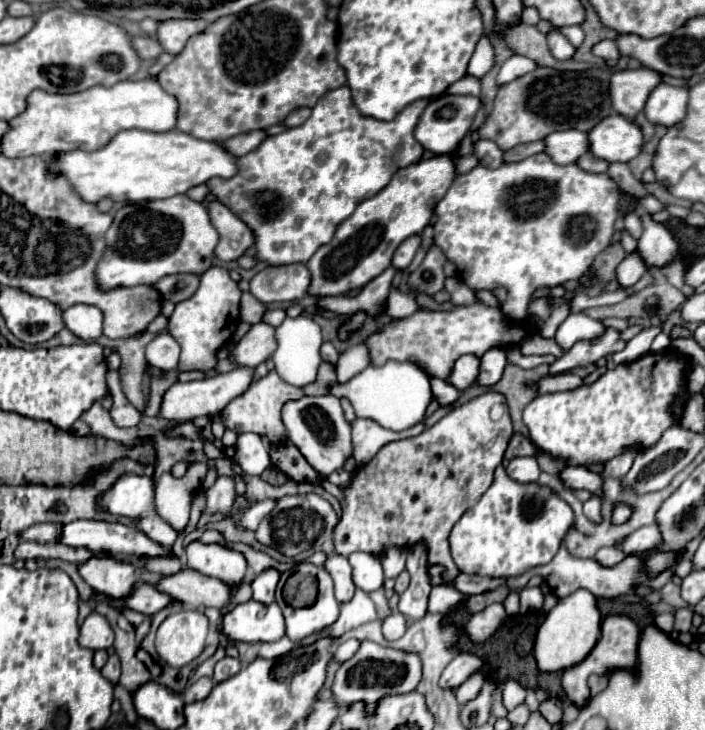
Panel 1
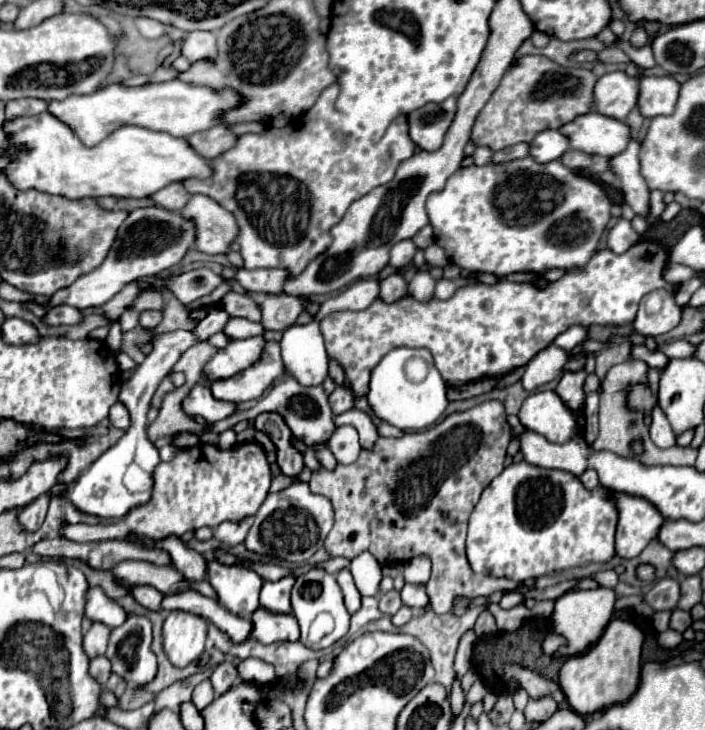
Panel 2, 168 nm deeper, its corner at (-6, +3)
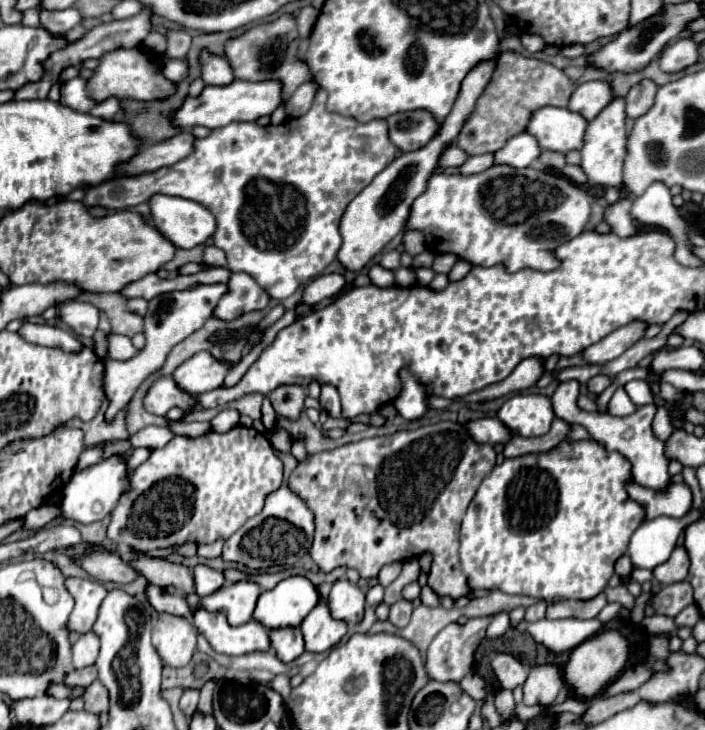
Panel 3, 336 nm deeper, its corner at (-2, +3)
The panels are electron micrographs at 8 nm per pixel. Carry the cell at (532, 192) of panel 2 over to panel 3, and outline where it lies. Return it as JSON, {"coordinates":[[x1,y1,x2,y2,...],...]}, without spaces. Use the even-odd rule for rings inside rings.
{"coordinates":[[498,164,484,172,478,172,476,176,446,172,434,174,428,182,426,192,414,200,406,228,422,232,426,238,426,248,434,254,448,252,456,258,468,260,474,266,502,264,508,272,518,272,522,268,546,272,560,266,560,260,556,260,556,248,586,230,590,212,590,196,572,184,566,176,536,168,508,168,506,164]]}

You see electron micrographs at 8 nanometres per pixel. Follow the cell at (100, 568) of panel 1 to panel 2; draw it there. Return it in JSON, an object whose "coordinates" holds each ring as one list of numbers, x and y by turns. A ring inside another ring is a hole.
{"coordinates":[[140,586,140,588,130,588,130,590,132,590,134,598,136,598,142,606,146,606,146,608,150,608,150,610,162,610,164,594,158,592,156,588,152,588,152,586]]}

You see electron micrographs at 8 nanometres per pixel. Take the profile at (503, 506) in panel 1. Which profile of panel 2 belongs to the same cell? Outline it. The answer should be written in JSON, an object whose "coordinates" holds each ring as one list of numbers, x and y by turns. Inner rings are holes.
{"coordinates":[[518,462,518,464,510,464,508,468,504,468,504,472,500,476,496,476,490,486,482,492,478,506,474,508,474,512,470,514,468,520,468,536,466,536,466,554,468,554,468,562,472,566,472,570,476,574,484,574,484,576,496,576,496,578,510,578,516,582,528,582,532,578,538,576,546,576,546,574,560,574,564,570,574,570,578,566,586,566,592,562,608,562,614,558,616,550,614,550,614,532,616,532,616,524,618,524,618,510,614,504,614,498,610,496,610,490,604,486,596,486,592,490,584,488,584,484,580,482,578,476,564,472,564,470,544,470,538,466,532,466,528,462]]}

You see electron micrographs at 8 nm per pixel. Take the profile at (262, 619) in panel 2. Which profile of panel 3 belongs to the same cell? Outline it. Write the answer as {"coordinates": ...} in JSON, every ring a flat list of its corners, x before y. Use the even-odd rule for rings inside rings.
{"coordinates":[[280,628,280,632,270,632,270,644,282,662,292,662,304,652,304,638,300,628]]}

